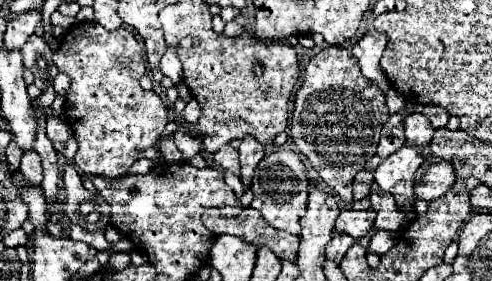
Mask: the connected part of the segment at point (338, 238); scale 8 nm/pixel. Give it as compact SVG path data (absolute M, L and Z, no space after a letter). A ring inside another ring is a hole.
M335 231L331 243L327 243L327 259L339 263L353 243L355 243L355 239L351 235L343 235L343 233Z

